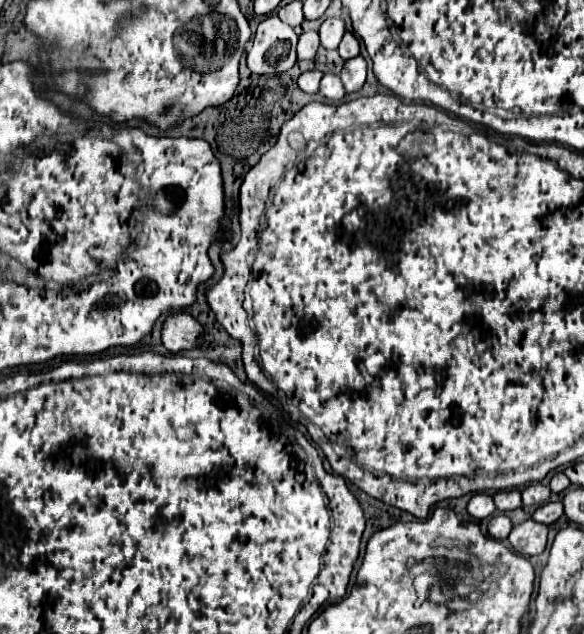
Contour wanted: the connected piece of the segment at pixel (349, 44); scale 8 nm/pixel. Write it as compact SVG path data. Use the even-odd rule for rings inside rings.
M346 32L344 38L342 38L342 42L340 42L340 46L338 46L338 52L340 52L340 56L344 60L354 58L354 56L360 54L360 44L358 44L358 40L350 32Z

